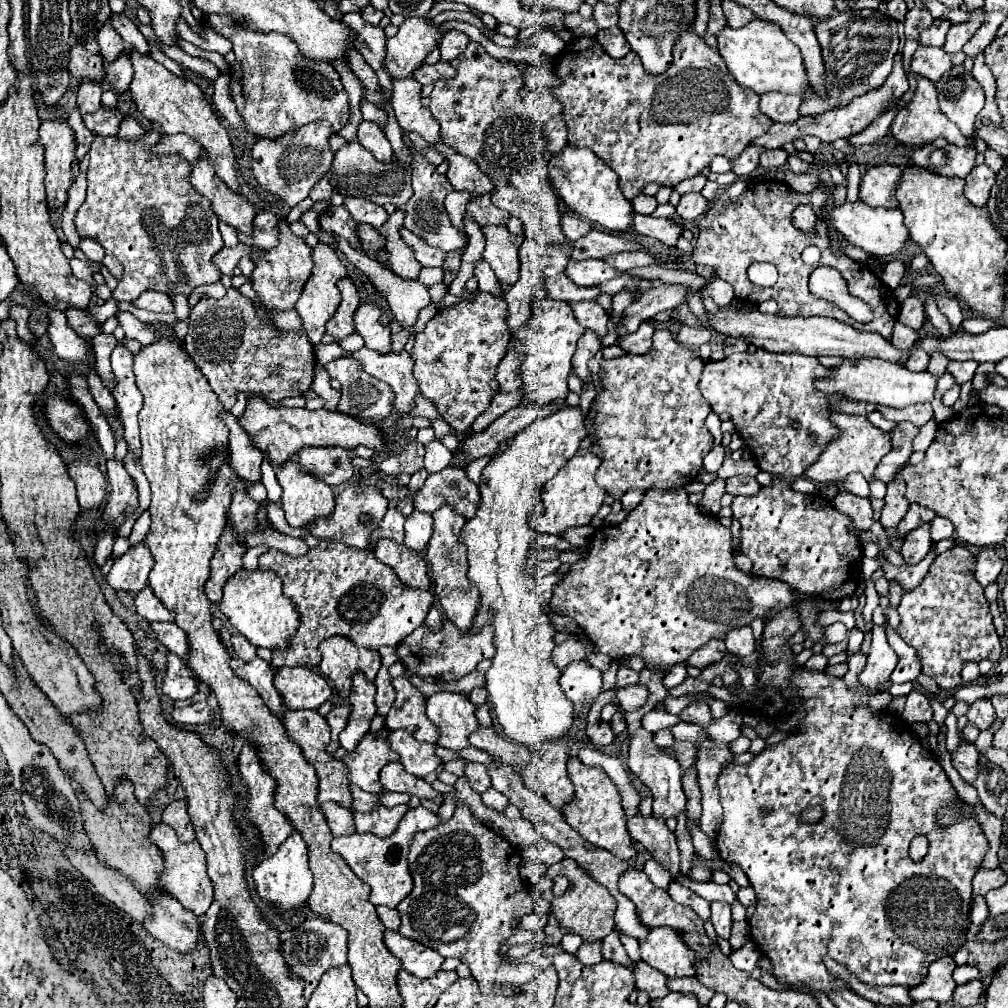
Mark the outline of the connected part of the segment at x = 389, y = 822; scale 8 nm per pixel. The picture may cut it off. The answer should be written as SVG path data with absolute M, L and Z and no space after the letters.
M400 804L400 806L394 806L394 808L378 806L370 814L354 812L356 832L374 832L380 838L392 836L396 832L396 828L398 828L398 822L402 820L402 816L406 812L408 812L408 806L406 804Z

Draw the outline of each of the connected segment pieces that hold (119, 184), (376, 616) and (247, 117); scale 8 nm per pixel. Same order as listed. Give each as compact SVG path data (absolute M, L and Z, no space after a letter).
M158 130L146 132L140 140L120 140L116 136L96 136L90 148L88 166L88 196L76 212L78 234L90 236L100 242L106 254L112 254L122 264L124 272L118 280L112 298L118 302L134 302L144 290L158 290L164 294L182 292L190 296L202 284L214 284L222 278L222 272L212 264L212 256L224 248L222 234L218 230L218 216L210 202L188 184L190 168L180 156L156 158L148 156L152 144L160 140Z
M320 540L320 544L316 548L310 548L306 554L302 556L290 556L284 554L276 548L268 548L266 554L260 556L260 570L272 570L282 578L284 584L284 594L296 604L296 608L300 610L300 632L296 632L292 646L288 646L288 650L284 652L274 652L272 656L272 664L282 668L282 666L318 666L320 664L320 642L324 638L342 634L348 636L350 640L356 642L356 646L364 646L364 648L380 648L380 646L396 646L400 644L400 640L404 640L408 634L412 634L416 628L420 628L420 624L426 620L432 604L434 604L434 596L428 590L418 590L418 588L410 588L406 584L400 582L400 578L396 576L396 572L392 572L392 568L388 568L386 564L382 564L380 560L376 560L374 552L370 550L358 550L358 548L350 548L344 544L332 544L330 540Z
M206 16L206 22L234 44L236 60L232 62L230 90L240 116L256 136L276 140L290 130L298 130L308 122L318 120L326 120L334 132L346 126L350 118L348 94L332 64L304 60L288 36L242 28L228 16Z

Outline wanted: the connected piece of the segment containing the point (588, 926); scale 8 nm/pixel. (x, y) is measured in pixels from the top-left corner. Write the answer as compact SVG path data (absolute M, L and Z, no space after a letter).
M564 858L562 862L552 864L546 870L548 878L554 878L556 874L564 874L570 880L570 888L552 902L552 912L556 914L560 926L578 932L584 940L602 940L604 936L608 936L614 930L616 912L616 900L612 898L612 894L602 884L598 884L580 864L576 864L576 860Z

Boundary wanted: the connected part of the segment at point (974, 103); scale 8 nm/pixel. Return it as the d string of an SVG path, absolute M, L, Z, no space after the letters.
M962 68L962 74L952 78L940 78L936 82L940 110L964 132L964 136L972 136L974 120L978 112L984 108L984 88Z

